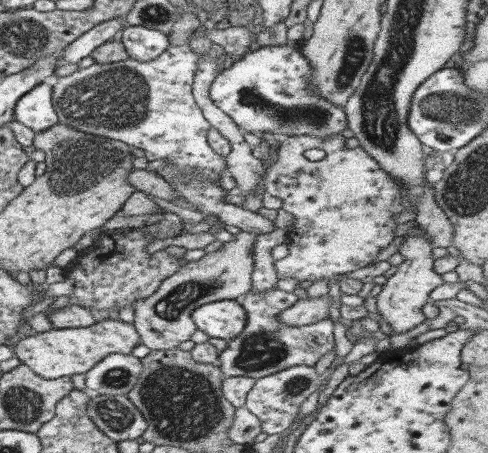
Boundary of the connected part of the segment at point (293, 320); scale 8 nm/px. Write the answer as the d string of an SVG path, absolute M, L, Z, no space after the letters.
M328 294L315 300L302 295L300 300L293 304L291 308L279 313L278 318L287 327L314 324L315 322L323 321L329 316L329 309L333 304L334 301L329 299Z

